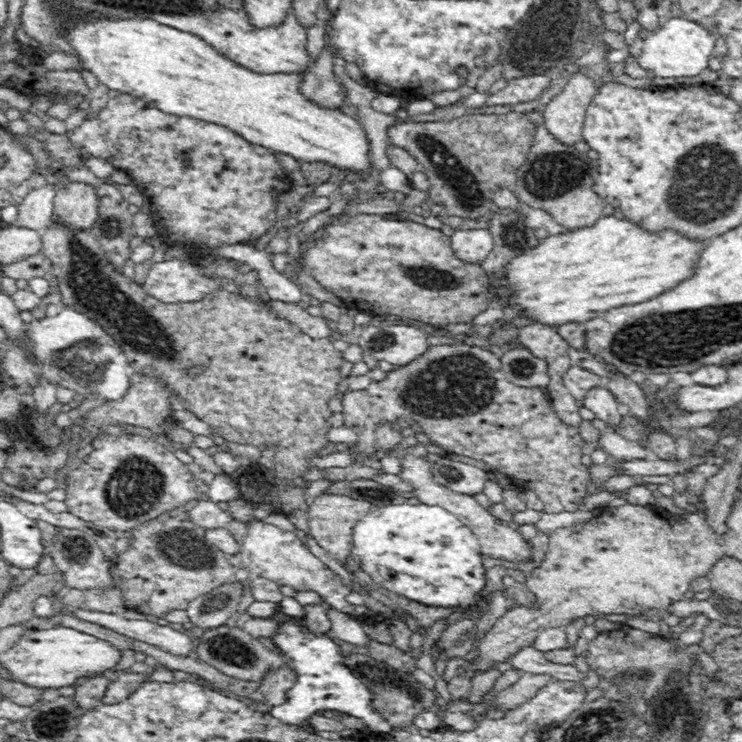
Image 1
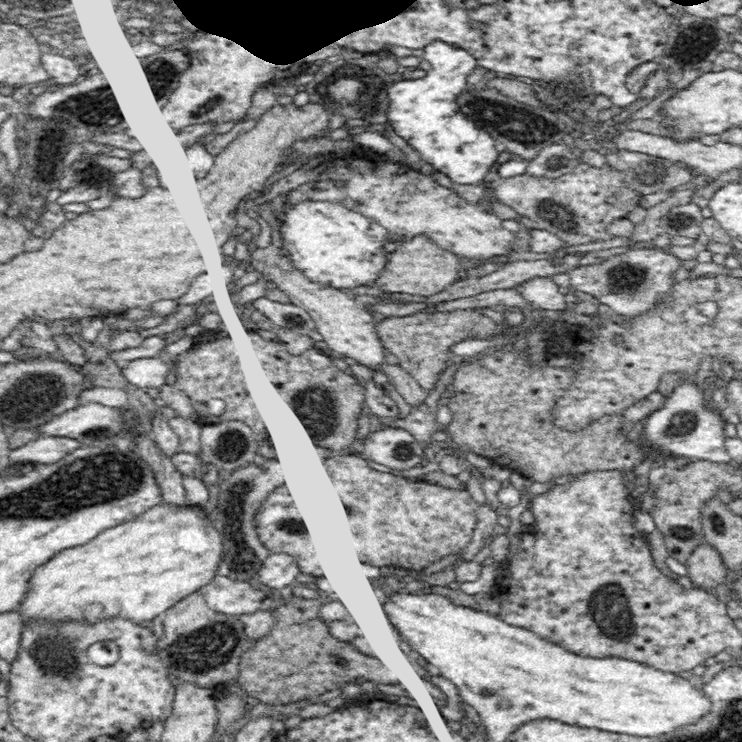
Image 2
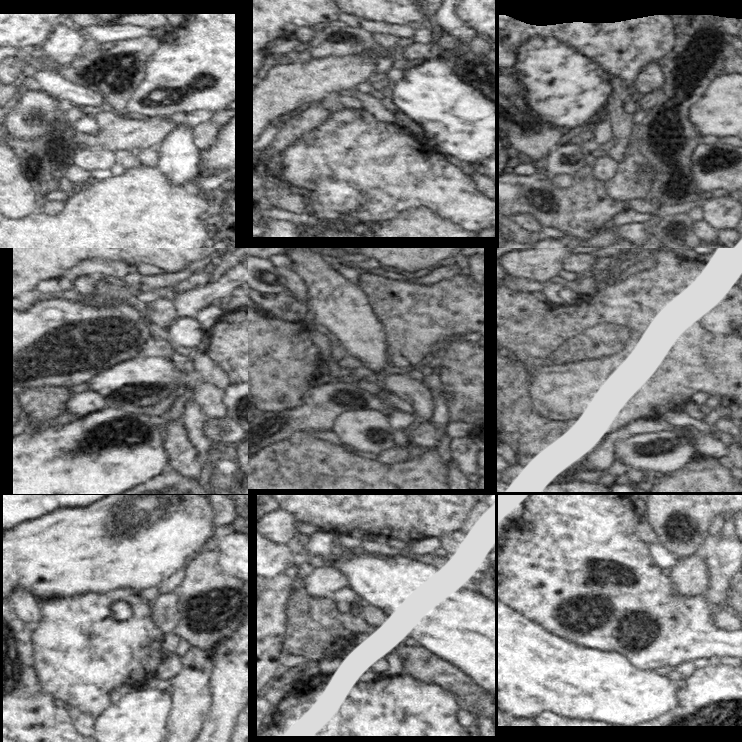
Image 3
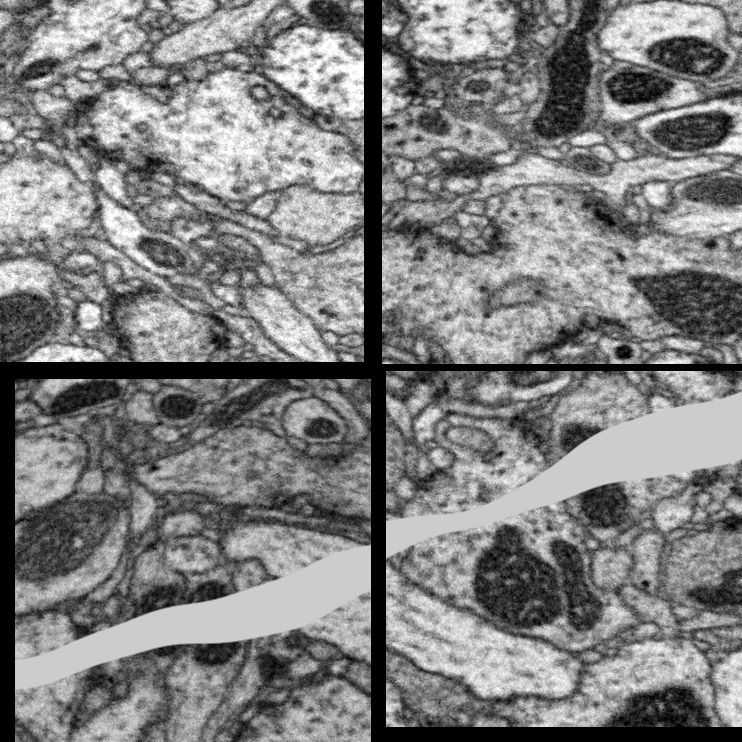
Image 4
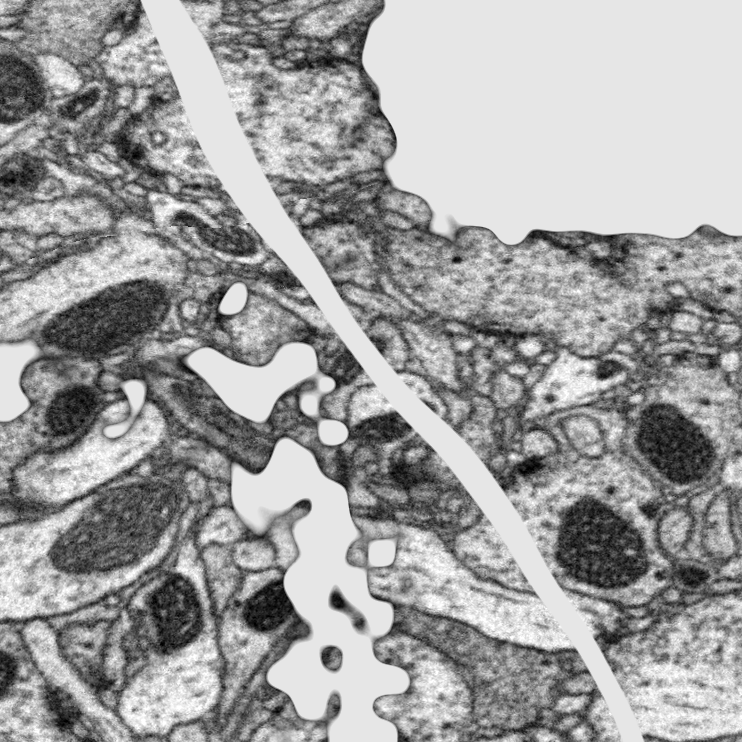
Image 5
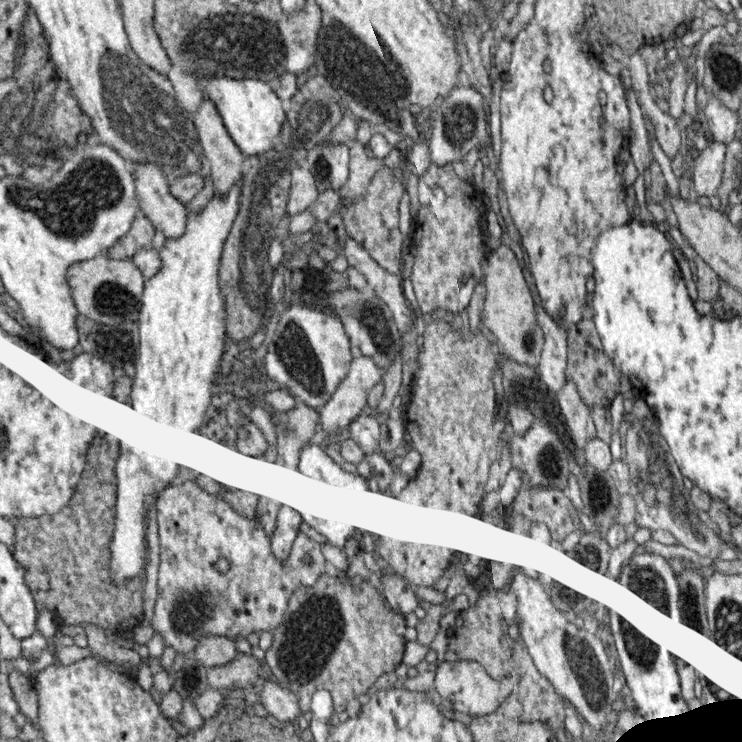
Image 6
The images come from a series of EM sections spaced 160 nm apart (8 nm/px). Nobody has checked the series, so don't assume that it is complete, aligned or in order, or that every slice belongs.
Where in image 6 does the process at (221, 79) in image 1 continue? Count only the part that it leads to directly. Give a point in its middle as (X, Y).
(182, 321)

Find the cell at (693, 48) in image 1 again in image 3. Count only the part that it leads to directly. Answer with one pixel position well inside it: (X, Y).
(138, 723)

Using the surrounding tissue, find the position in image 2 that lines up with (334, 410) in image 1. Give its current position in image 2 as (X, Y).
(434, 376)

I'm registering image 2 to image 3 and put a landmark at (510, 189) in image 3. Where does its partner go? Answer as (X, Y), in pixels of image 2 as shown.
(511, 188)

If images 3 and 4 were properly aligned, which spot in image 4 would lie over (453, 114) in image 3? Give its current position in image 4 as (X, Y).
(324, 73)

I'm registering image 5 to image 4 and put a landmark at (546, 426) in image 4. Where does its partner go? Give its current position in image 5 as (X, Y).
(639, 416)

